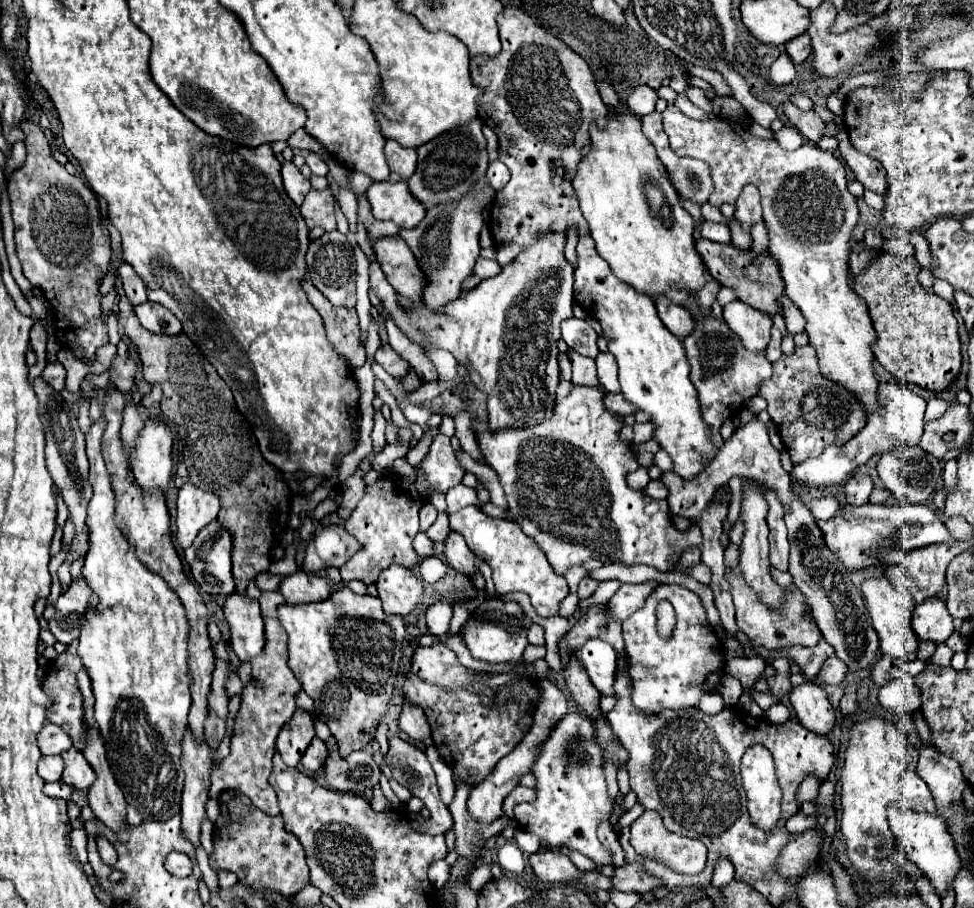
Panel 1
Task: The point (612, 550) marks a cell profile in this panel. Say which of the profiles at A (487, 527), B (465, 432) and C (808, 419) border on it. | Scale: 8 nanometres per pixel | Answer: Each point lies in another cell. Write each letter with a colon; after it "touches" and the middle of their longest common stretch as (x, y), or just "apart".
A: touches (537, 545)
B: touches (476, 435)
C: apart

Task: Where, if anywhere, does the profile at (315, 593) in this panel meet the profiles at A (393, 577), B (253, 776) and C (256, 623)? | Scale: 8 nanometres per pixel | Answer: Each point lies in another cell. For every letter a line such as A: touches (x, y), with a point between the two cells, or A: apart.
A: apart
B: touches (282, 595)
C: apart

